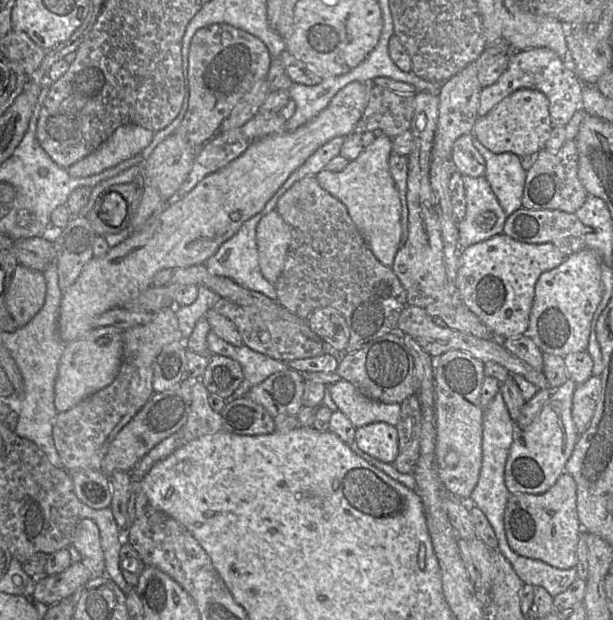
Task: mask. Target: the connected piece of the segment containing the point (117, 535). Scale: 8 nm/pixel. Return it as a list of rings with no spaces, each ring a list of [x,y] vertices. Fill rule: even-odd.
[[[81,502],[80,519],[91,519],[99,528],[100,543],[105,560],[105,573],[126,594],[135,587],[130,586],[120,571],[120,549],[124,541],[124,531],[121,531],[113,516],[111,507],[93,509]]]

